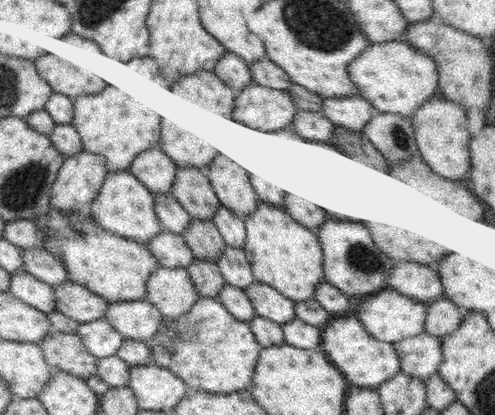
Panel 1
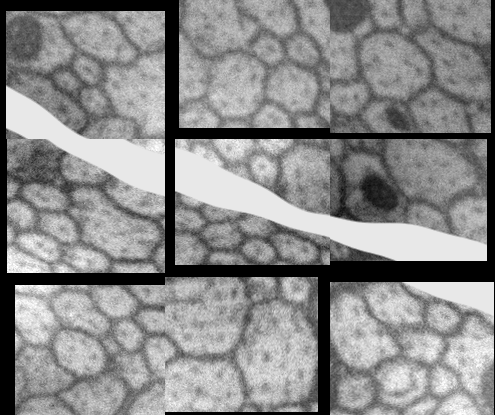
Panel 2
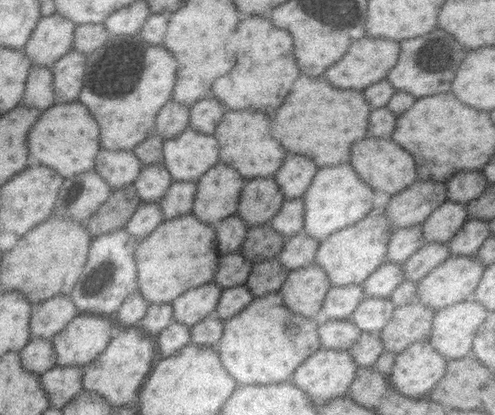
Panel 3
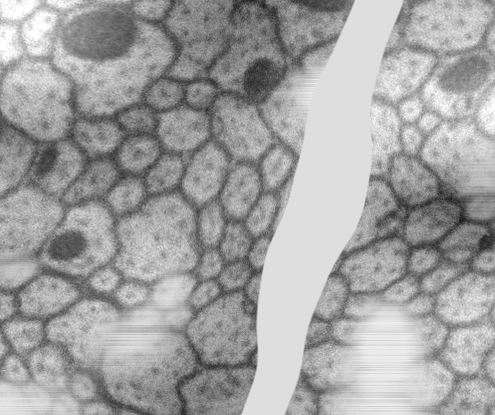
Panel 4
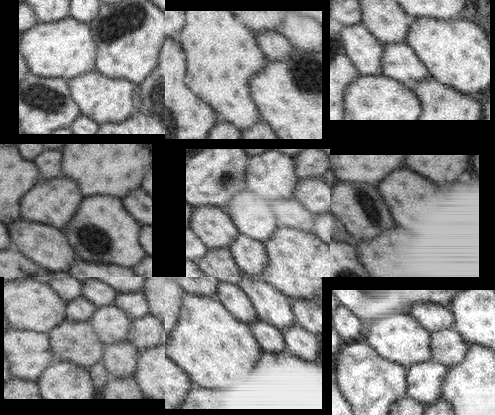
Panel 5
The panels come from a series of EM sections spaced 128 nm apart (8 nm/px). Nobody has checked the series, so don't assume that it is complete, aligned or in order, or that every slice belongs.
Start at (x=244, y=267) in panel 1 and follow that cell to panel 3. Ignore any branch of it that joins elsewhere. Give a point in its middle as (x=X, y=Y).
(x=232, y=269)

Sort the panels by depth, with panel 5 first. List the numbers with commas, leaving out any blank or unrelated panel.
5, 4, 3, 2, 1

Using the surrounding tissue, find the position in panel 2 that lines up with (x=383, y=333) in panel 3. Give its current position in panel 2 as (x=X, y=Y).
(x=119, y=323)

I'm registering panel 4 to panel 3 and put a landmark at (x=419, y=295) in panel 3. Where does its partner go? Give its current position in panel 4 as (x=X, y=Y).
(x=448, y=304)

